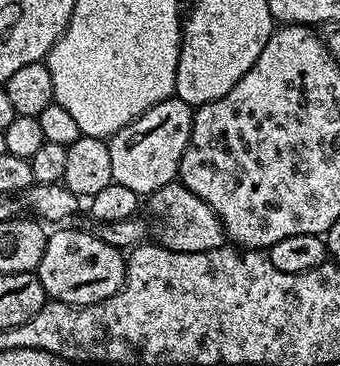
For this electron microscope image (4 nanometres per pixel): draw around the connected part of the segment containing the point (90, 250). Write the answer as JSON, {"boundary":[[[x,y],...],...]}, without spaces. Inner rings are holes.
{"boundary":[[[61,226],[49,232],[49,241],[43,250],[43,262],[39,262],[36,274],[43,282],[43,290],[49,300],[67,302],[75,306],[87,306],[111,298],[125,281],[126,257],[122,249],[103,242],[92,231],[80,232],[71,226]]]}

